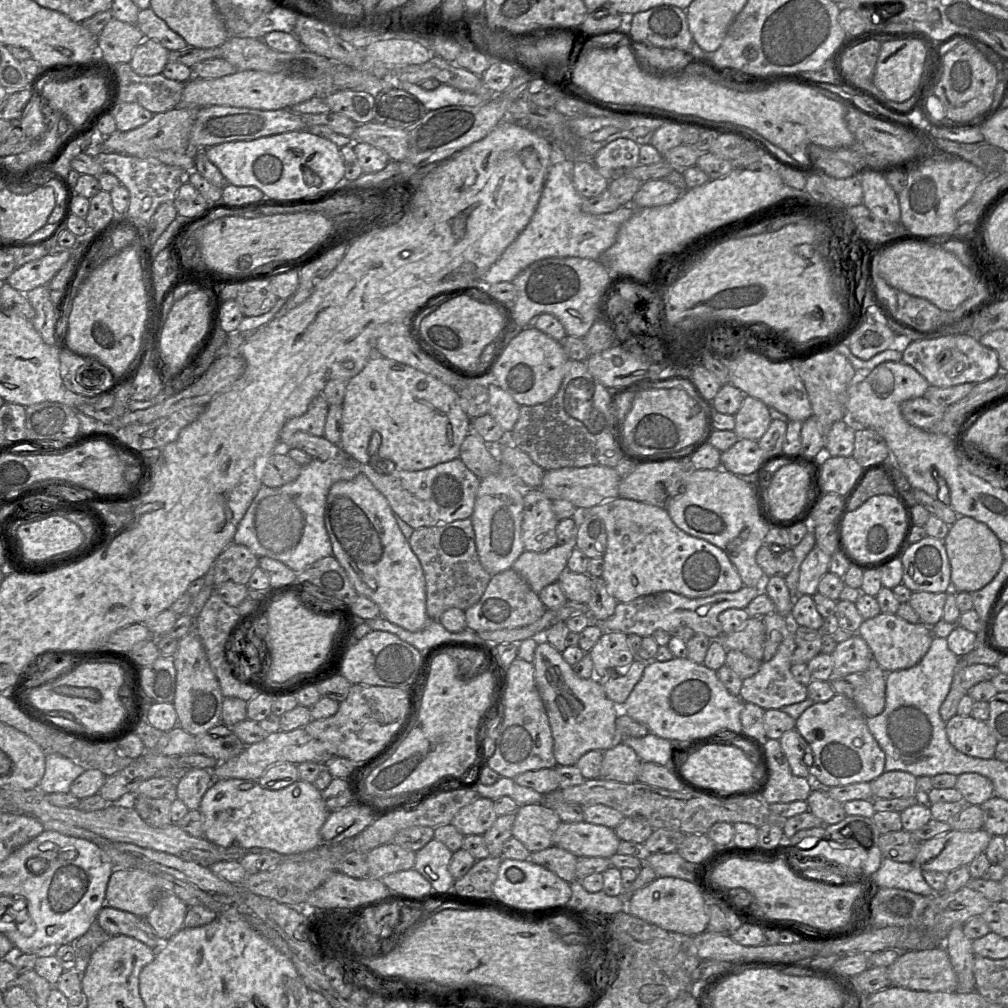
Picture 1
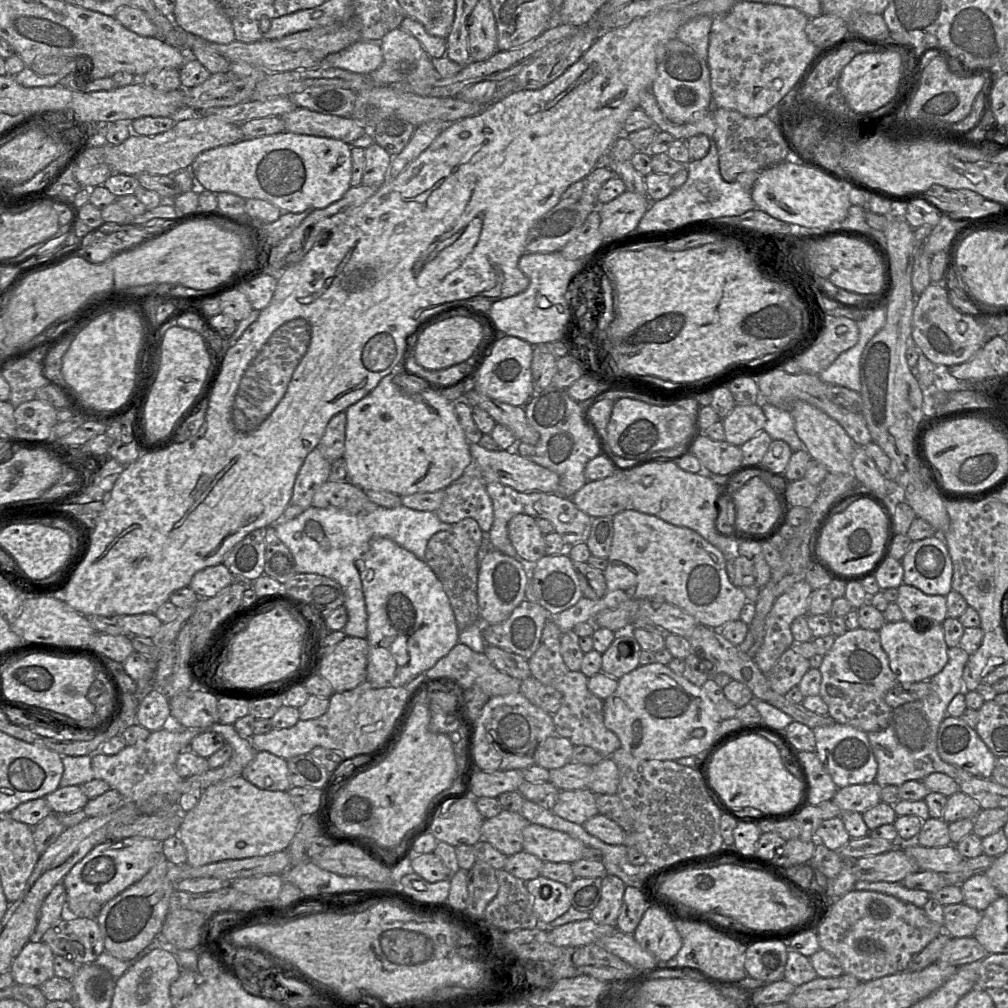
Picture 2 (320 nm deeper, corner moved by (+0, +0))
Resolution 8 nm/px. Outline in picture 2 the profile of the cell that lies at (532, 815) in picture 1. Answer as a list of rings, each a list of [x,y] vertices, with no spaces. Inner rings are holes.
[[[502,810],[498,815],[484,819],[481,840],[511,856],[523,851],[523,830],[527,824],[528,821],[518,812]]]

